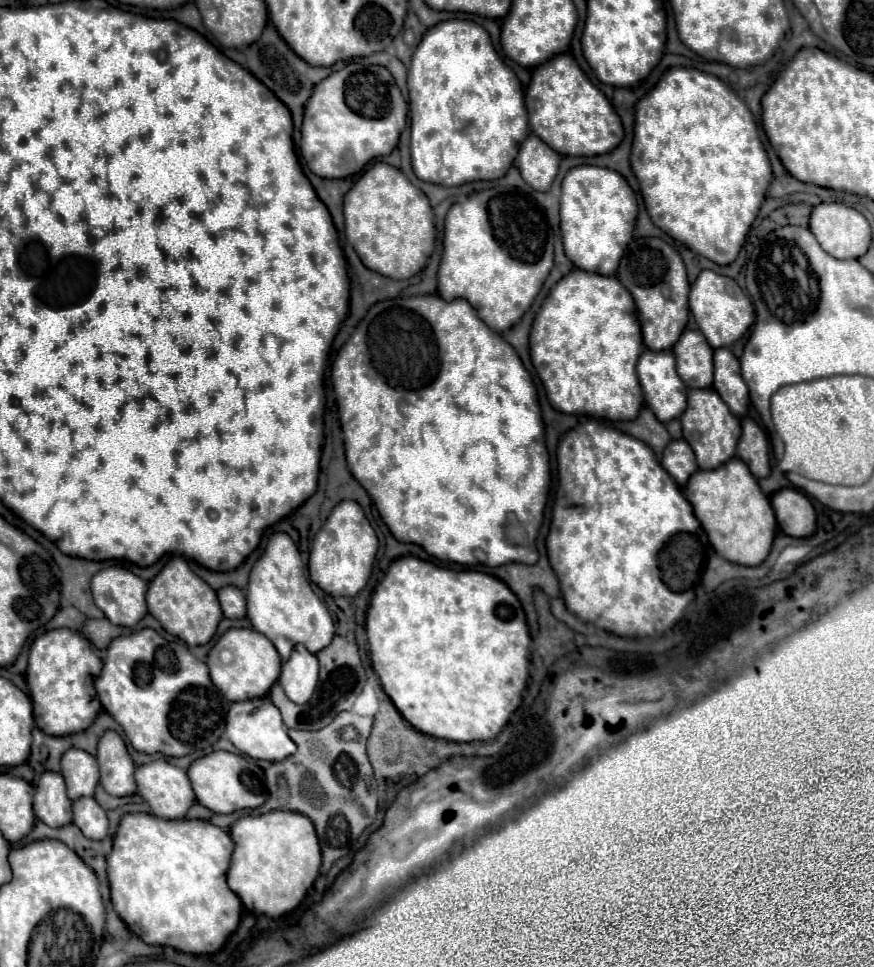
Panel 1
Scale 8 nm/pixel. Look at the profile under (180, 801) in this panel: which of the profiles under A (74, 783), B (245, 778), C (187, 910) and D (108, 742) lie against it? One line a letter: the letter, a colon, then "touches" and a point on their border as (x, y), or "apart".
A: apart
B: touches (191, 785)
C: touches (166, 818)
D: touches (134, 778)

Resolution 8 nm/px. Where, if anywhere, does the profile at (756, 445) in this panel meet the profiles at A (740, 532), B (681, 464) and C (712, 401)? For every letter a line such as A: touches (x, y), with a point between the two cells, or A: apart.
A: touches (747, 466)
B: apart
C: touches (738, 436)

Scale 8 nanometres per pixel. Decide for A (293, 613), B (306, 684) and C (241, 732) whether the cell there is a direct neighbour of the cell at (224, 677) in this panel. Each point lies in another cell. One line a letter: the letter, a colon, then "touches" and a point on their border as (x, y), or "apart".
A: touches (270, 641)
B: touches (279, 671)
C: touches (249, 698)

